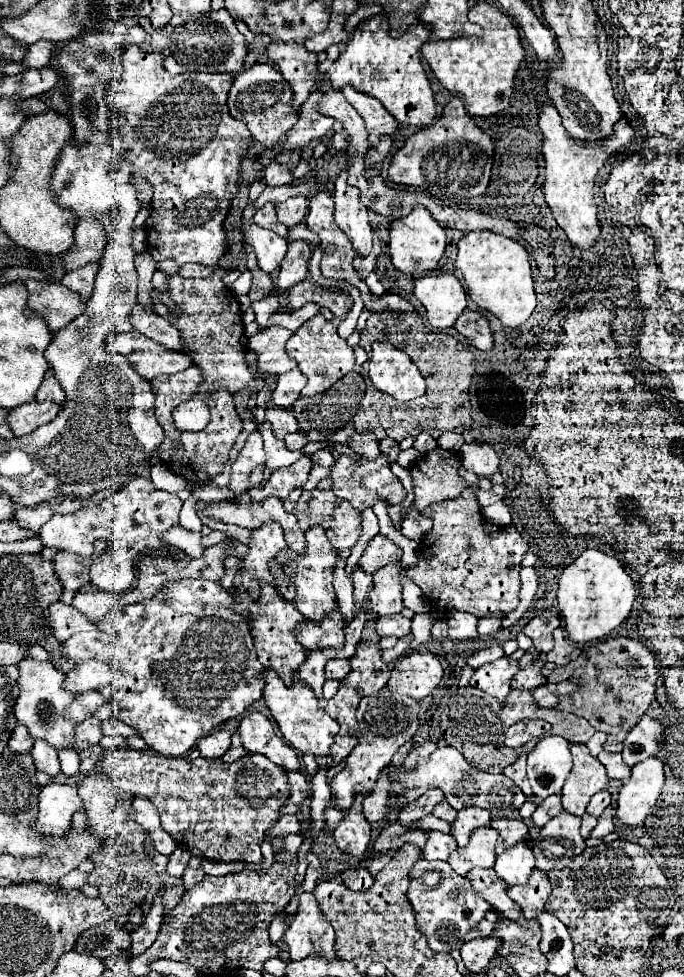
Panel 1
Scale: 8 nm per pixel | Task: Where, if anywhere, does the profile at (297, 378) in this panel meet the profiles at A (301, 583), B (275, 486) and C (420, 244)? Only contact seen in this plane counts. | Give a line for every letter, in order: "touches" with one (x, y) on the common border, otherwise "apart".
A: apart
B: apart
C: apart

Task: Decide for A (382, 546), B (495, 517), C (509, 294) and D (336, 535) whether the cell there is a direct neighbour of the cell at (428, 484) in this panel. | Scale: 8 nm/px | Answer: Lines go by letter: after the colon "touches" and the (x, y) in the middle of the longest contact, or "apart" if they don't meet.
A: apart
B: apart
C: apart
D: apart

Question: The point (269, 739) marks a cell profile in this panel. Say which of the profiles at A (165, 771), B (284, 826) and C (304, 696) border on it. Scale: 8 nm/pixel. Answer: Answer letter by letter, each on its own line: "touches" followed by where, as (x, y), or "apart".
A: touches (269, 760)
B: apart
C: touches (291, 746)

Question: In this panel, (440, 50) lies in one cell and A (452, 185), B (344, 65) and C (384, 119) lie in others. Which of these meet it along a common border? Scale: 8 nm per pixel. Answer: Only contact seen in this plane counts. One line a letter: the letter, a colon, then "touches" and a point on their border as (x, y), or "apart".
A: touches (463, 103)
B: touches (420, 49)
C: apart

